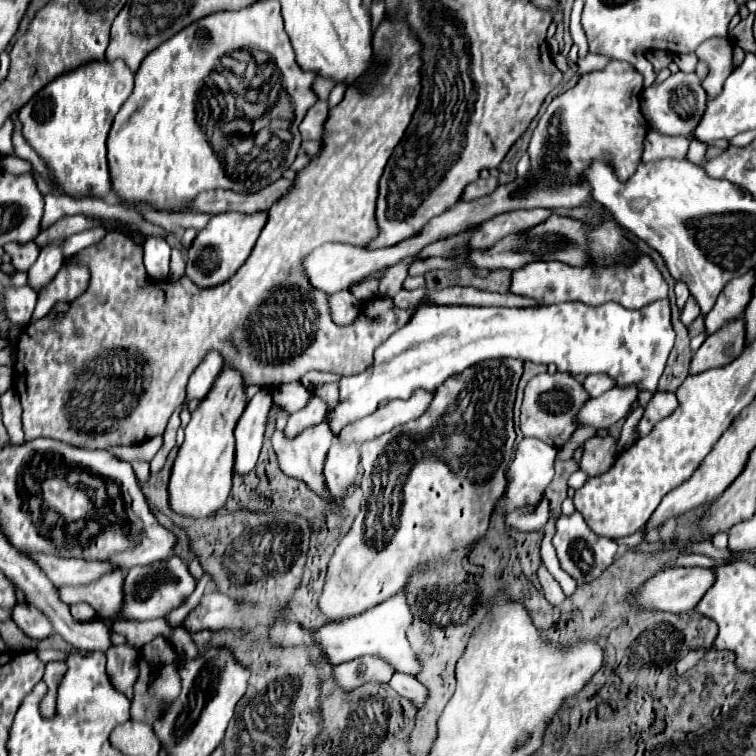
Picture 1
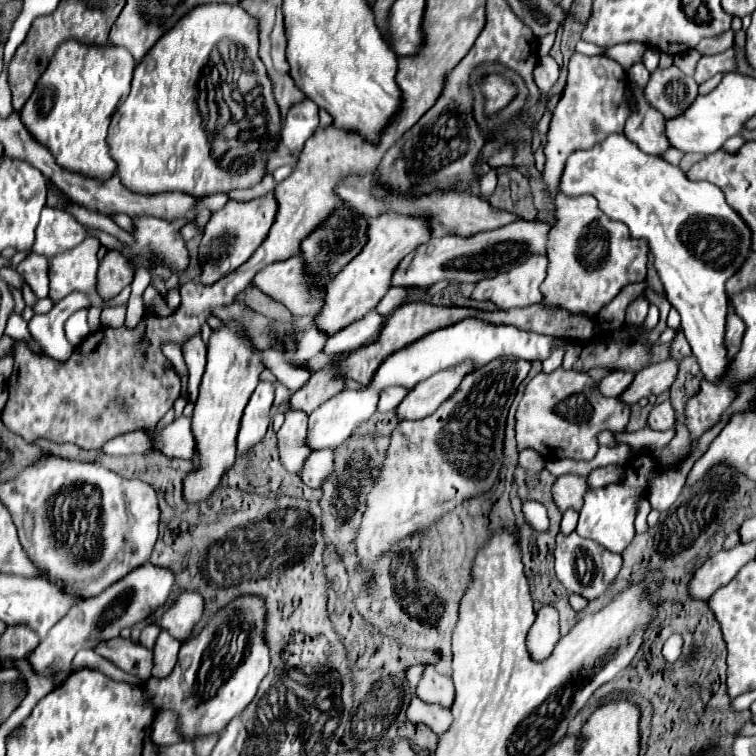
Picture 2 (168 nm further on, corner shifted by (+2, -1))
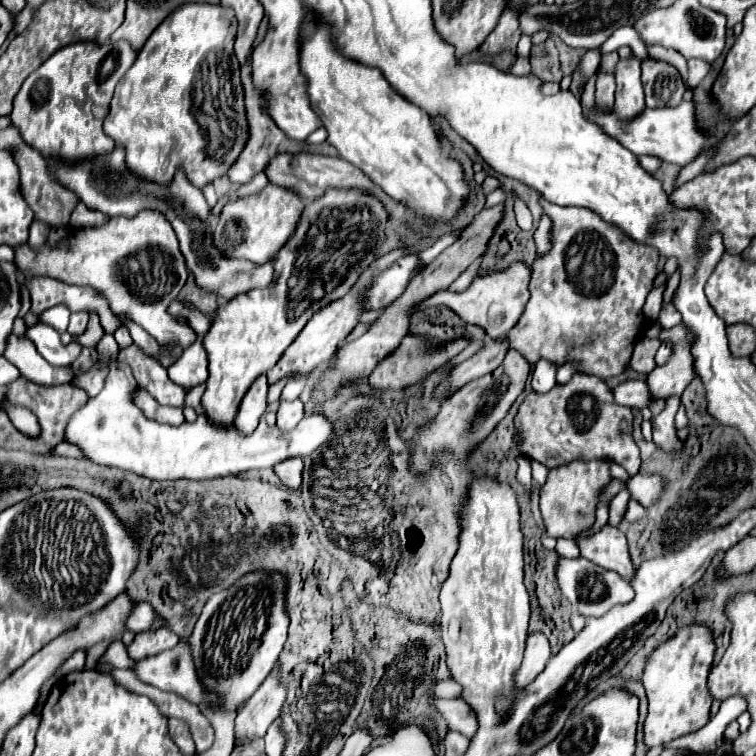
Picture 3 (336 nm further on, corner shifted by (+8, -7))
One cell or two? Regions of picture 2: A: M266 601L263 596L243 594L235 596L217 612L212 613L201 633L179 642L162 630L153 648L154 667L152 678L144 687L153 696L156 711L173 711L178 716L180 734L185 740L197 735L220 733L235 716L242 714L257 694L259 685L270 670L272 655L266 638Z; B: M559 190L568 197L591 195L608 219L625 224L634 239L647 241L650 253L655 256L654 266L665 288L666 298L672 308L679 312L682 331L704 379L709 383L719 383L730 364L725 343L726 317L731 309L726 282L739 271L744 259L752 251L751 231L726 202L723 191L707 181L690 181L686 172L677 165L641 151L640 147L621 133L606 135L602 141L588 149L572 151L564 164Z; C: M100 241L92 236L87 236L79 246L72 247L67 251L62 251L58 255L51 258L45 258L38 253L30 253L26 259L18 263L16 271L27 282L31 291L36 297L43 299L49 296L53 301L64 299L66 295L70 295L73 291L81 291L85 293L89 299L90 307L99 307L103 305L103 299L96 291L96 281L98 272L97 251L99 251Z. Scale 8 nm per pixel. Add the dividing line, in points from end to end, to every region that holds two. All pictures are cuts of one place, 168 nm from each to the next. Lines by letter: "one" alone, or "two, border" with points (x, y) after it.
A: two, border (181, 642), (176, 662), (170, 672), (162, 678), (152, 678)
B: one
C: two, border (48, 258), (47, 278), (49, 281), (49, 295)

